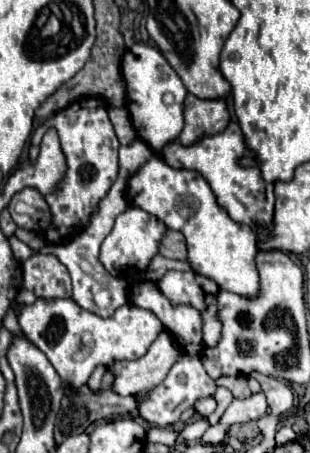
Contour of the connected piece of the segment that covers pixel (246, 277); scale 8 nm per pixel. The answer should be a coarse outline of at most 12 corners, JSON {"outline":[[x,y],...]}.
{"outline":[[158,155],[128,175],[128,203],[186,237],[192,271],[260,293],[256,233],[196,171]]}

